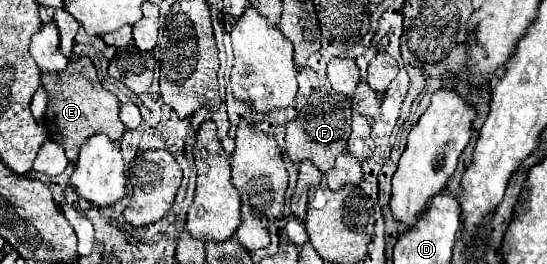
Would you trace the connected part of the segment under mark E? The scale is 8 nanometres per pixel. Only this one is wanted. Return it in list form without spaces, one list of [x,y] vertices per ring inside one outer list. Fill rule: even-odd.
[[[88,56],[70,60],[64,68],[64,74],[42,74],[42,86],[48,92],[48,110],[44,124],[50,138],[60,142],[60,146],[66,150],[70,162],[78,160],[80,146],[88,140],[88,136],[102,132],[110,140],[118,140],[124,134],[126,126],[118,118],[118,98],[102,88],[96,76],[96,68]]]

